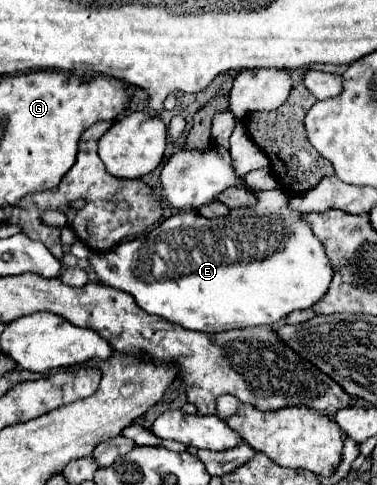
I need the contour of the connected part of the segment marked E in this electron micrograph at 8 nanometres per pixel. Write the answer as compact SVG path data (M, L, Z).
M269 191L269 193L255 193L255 195L259 199L257 207L231 209L231 213L227 217L219 217L219 219L205 219L199 213L177 213L177 215L165 219L159 227L155 227L145 237L125 241L125 243L121 243L115 249L105 251L105 253L91 251L89 253L89 265L95 271L99 283L121 289L121 291L133 295L137 305L143 311L147 311L149 315L159 315L159 317L163 317L163 319L167 319L175 325L181 325L185 329L197 329L197 331L205 331L205 333L221 333L221 331L229 331L229 329L275 325L277 321L281 321L291 311L309 309L313 303L317 303L325 295L325 289L329 287L329 281L333 277L333 269L331 269L329 261L325 261L325 251L321 249L321 243L317 241L317 237L313 237L313 231L309 229L309 225L305 225L305 221L301 221L301 215L287 209L287 195L285 193Z

